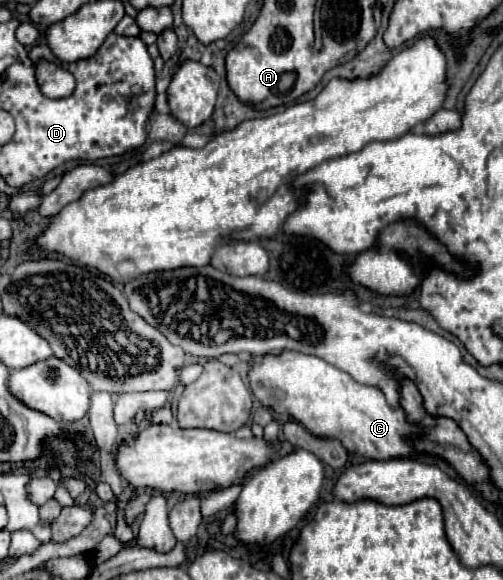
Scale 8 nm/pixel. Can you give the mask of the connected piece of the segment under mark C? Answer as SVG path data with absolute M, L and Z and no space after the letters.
M283 350L279 354L263 354L255 356L249 364L249 386L253 396L265 406L271 408L275 414L291 416L293 420L301 422L311 434L321 438L339 438L349 452L359 452L359 456L373 458L373 460L389 460L389 458L405 458L413 454L413 438L421 434L419 426L411 426L405 420L405 412L401 408L391 408L385 400L385 394L377 390L377 386L365 386L355 382L347 372L335 368L333 364L311 356L311 354L297 354L297 350Z

